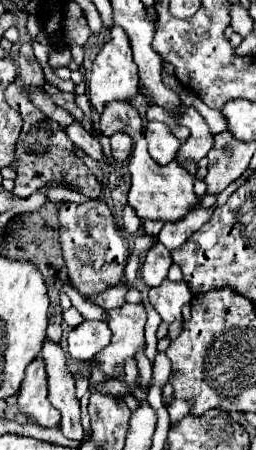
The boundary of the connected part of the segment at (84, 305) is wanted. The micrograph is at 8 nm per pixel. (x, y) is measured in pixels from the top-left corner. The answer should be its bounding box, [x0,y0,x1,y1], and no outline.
[62,283,107,320]

